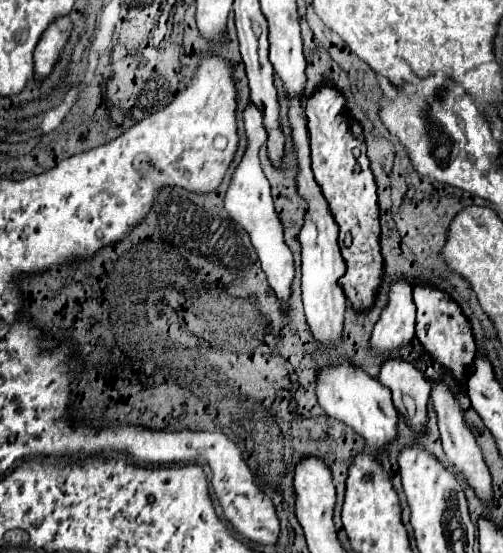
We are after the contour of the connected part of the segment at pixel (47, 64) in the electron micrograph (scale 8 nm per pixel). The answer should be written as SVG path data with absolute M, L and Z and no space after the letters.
M57 18L41 36L35 48L35 80L43 80L53 70L71 32L69 18Z

